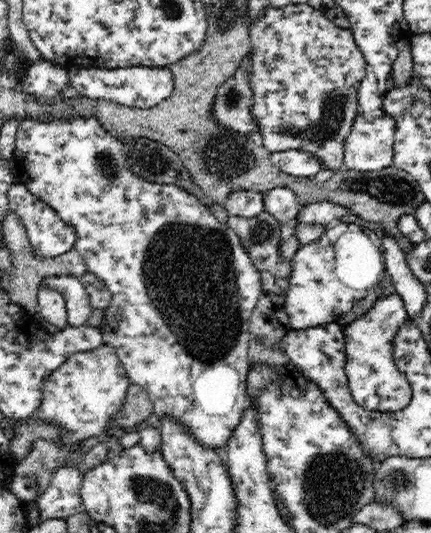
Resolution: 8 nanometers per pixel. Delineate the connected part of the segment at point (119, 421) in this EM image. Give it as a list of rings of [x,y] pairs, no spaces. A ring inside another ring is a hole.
[[[130,384],[122,411],[111,419],[111,425],[124,428],[139,425],[142,421],[146,421],[152,413],[154,413],[154,405],[148,393],[143,390],[143,387]]]

